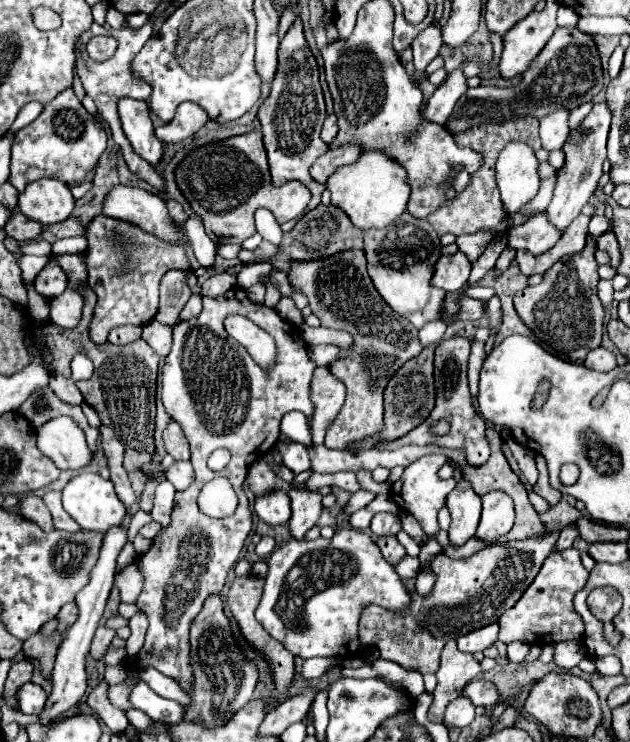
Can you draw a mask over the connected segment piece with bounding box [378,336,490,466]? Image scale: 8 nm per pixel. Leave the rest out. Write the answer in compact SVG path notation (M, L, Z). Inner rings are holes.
M450 338L450 340L442 340L436 346L436 358L434 358L434 378L436 378L436 408L432 410L432 416L428 422L420 424L416 430L412 430L408 436L398 438L394 442L386 442L386 444L378 444L380 448L386 450L394 450L406 444L440 444L440 446L448 446L448 448L464 448L466 450L466 458L468 464L472 466L480 466L488 460L490 456L490 444L488 438L484 434L486 426L484 420L476 414L472 400L470 400L470 392L468 392L468 378L466 378L466 366L468 366L468 356L470 356L470 340L466 338ZM446 420L450 424L450 428L460 428L460 434L446 434L446 436L436 436L432 432L432 426Z

